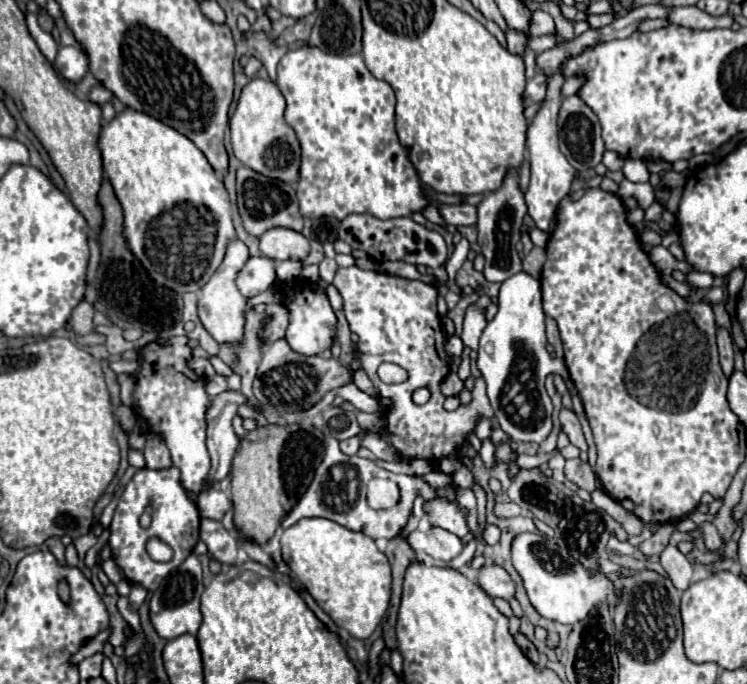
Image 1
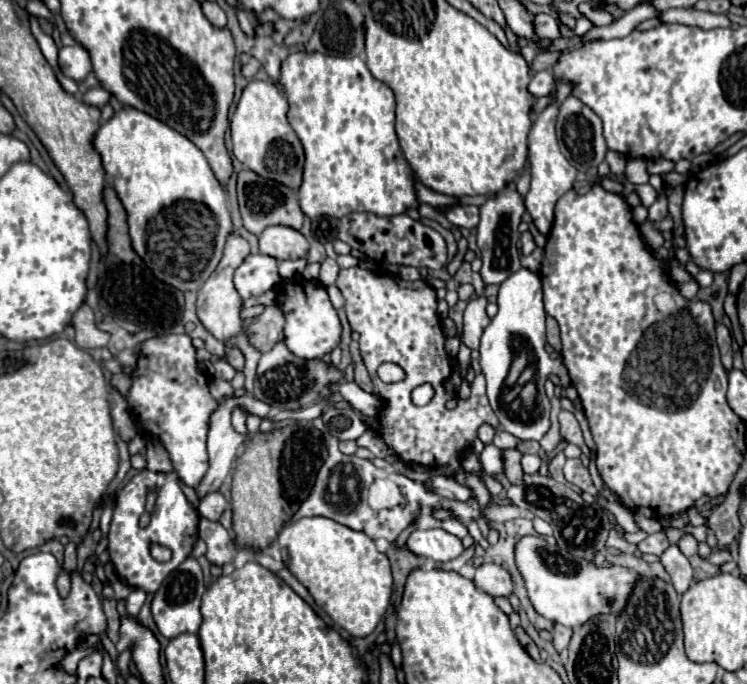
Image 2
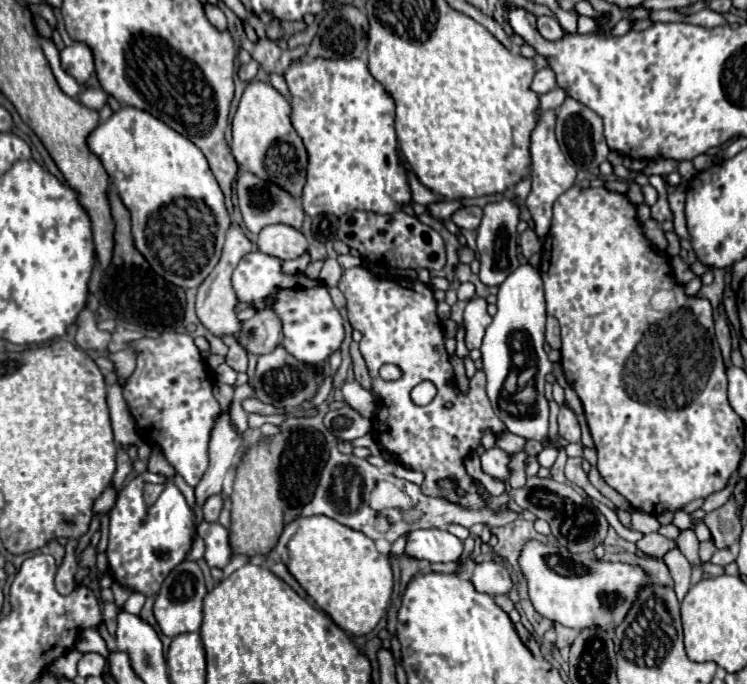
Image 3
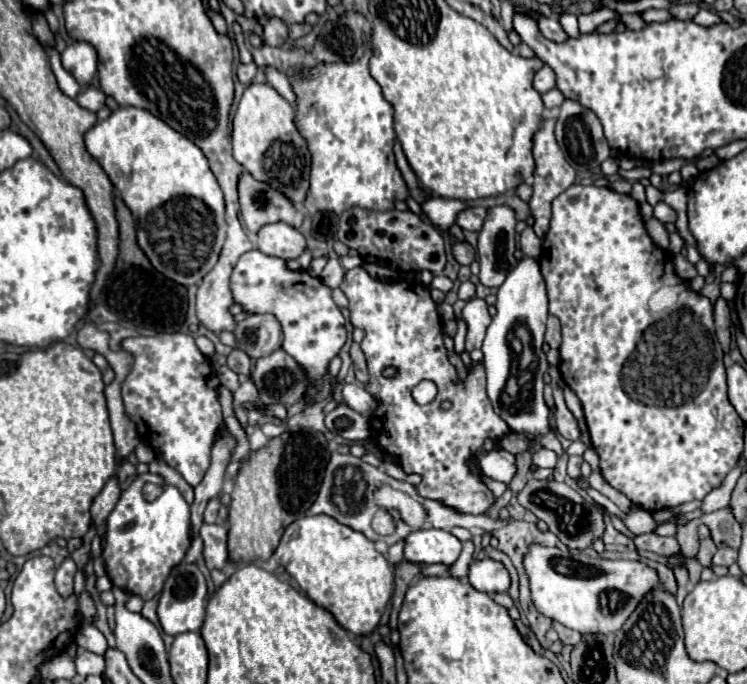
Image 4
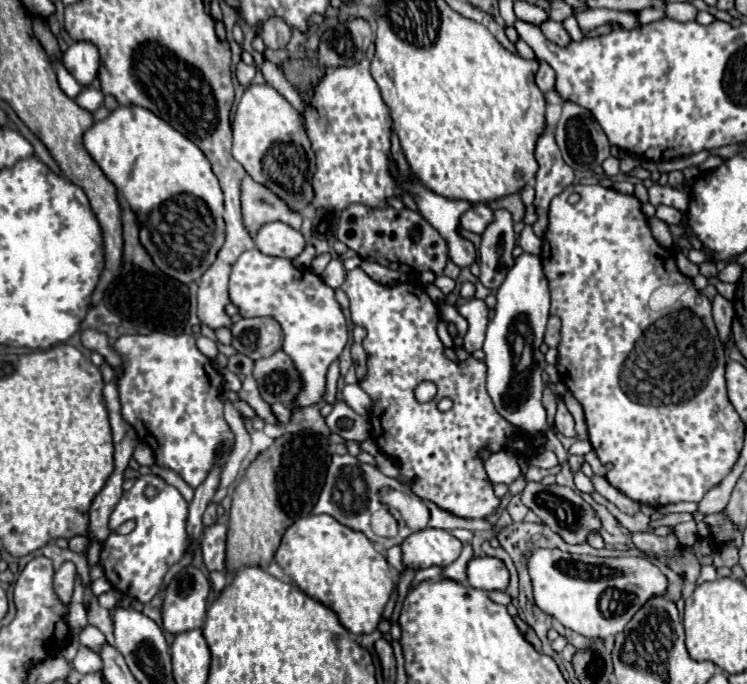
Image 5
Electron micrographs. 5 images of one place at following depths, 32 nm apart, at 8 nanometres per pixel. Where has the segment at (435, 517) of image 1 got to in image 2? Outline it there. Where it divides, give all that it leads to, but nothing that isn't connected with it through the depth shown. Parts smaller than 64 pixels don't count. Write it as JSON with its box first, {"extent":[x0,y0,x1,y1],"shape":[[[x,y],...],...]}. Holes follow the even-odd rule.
{"extent":[436,512,468,540],"shape":[[[438,512],[436,516],[442,520],[442,526],[444,526],[444,530],[448,530],[450,534],[458,536],[460,540],[462,540],[464,536],[468,536],[468,528],[466,528],[462,522],[458,522],[458,520],[454,520],[454,518],[448,518],[448,512]]]}

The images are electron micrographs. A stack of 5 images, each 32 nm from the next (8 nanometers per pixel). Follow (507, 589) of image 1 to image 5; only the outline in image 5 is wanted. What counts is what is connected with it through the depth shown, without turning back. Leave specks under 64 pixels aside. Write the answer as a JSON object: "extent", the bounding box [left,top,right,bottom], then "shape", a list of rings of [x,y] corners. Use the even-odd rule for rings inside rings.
{"extent":[468,556,508,590],"shape":[[[476,556],[468,562],[468,582],[478,590],[504,590],[508,586],[508,568],[492,556]]]}

